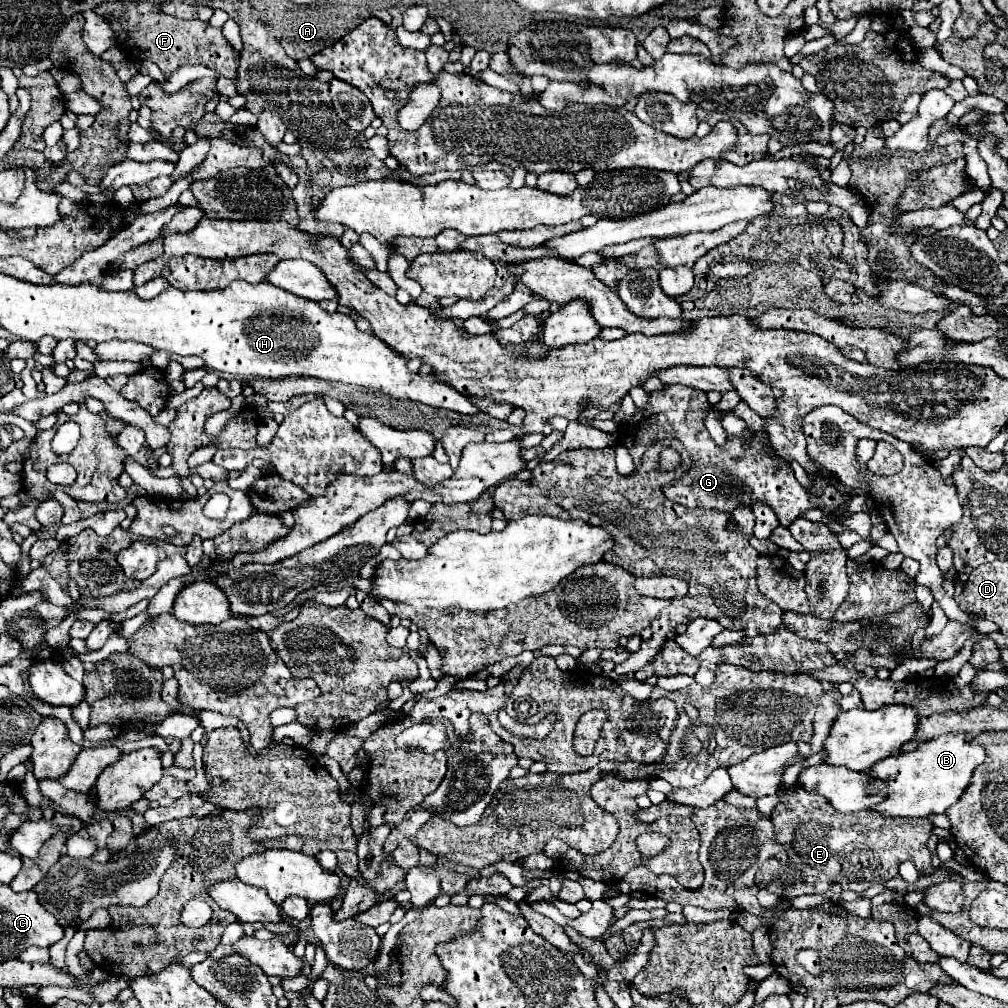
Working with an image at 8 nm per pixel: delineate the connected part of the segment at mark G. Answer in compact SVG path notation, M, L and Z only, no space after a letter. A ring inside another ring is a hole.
M670 384L658 392L652 392L646 408L638 410L640 422L632 442L646 444L672 436L682 440L686 450L692 454L694 466L676 484L664 488L666 498L686 508L706 508L728 514L732 514L740 506L752 508L754 504L762 502L774 510L782 526L788 526L804 510L810 510L808 492L794 478L790 464L776 454L768 434L744 430L740 436L728 436L726 444L718 446L704 426L708 408L710 402L706 398L706 392L698 392L696 388L686 388L680 384ZM746 432L750 432L748 442Z

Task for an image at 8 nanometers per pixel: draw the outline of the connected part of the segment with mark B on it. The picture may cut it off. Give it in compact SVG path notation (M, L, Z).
M944 734L922 742L916 750L900 756L890 756L870 768L872 776L888 780L888 798L874 808L884 816L928 818L930 814L944 814L964 794L974 770L986 760L986 750L972 744L964 734Z

